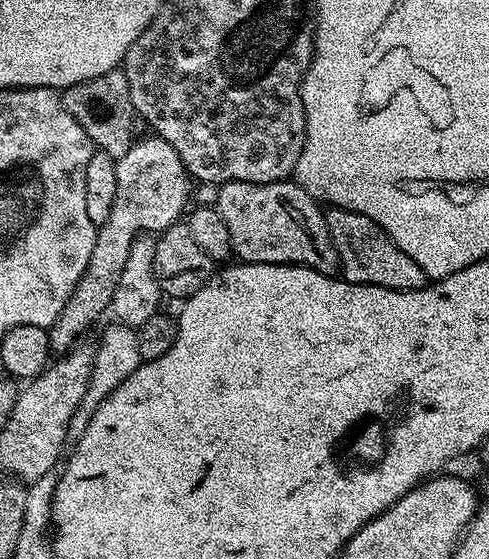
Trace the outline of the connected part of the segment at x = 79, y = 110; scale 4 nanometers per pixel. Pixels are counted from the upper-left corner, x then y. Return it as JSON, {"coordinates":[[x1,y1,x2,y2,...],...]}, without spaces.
{"coordinates":[[121,67,113,68,100,78,88,78,88,82,74,84,61,93,62,105,84,126,84,134,93,142,95,149,106,152,115,158,128,154,131,144,136,139,134,124,136,113,132,106,132,94,128,90,128,78]]}

